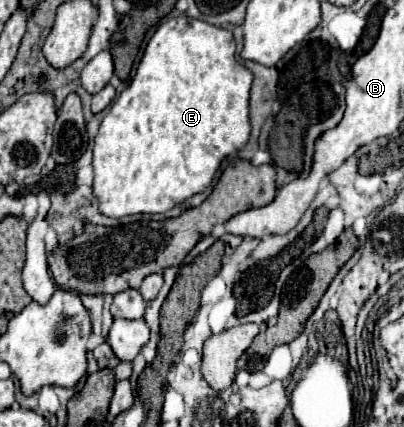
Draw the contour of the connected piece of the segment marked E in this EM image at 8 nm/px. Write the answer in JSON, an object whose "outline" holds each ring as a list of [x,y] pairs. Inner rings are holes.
{"outline":[[[178,16],[178,18],[160,22],[160,26],[156,28],[156,32],[152,34],[152,38],[146,44],[144,56],[140,60],[140,66],[138,66],[130,86],[110,106],[110,110],[106,112],[106,116],[100,124],[100,130],[96,134],[92,166],[94,169],[94,194],[100,198],[100,212],[104,212],[110,218],[120,218],[120,216],[128,216],[128,214],[164,213],[166,210],[174,208],[176,204],[184,202],[186,198],[206,190],[208,184],[212,182],[216,170],[220,168],[220,162],[226,156],[242,150],[244,144],[248,142],[248,136],[250,136],[248,106],[250,106],[252,78],[254,78],[254,74],[244,64],[238,64],[238,60],[236,60],[236,42],[234,42],[234,36],[230,30],[202,22],[202,19],[199,18],[188,18],[188,16]]]}

